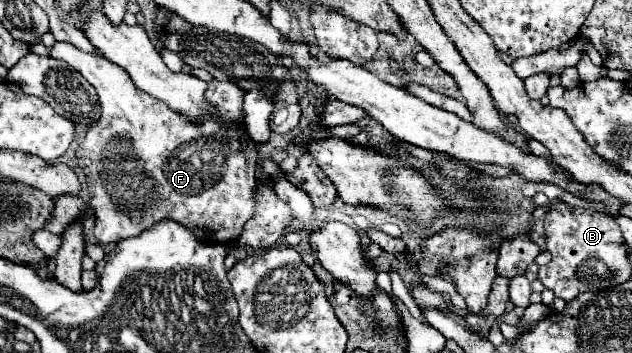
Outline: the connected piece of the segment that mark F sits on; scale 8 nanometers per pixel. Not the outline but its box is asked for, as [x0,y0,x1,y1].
[51,43,257,245]

